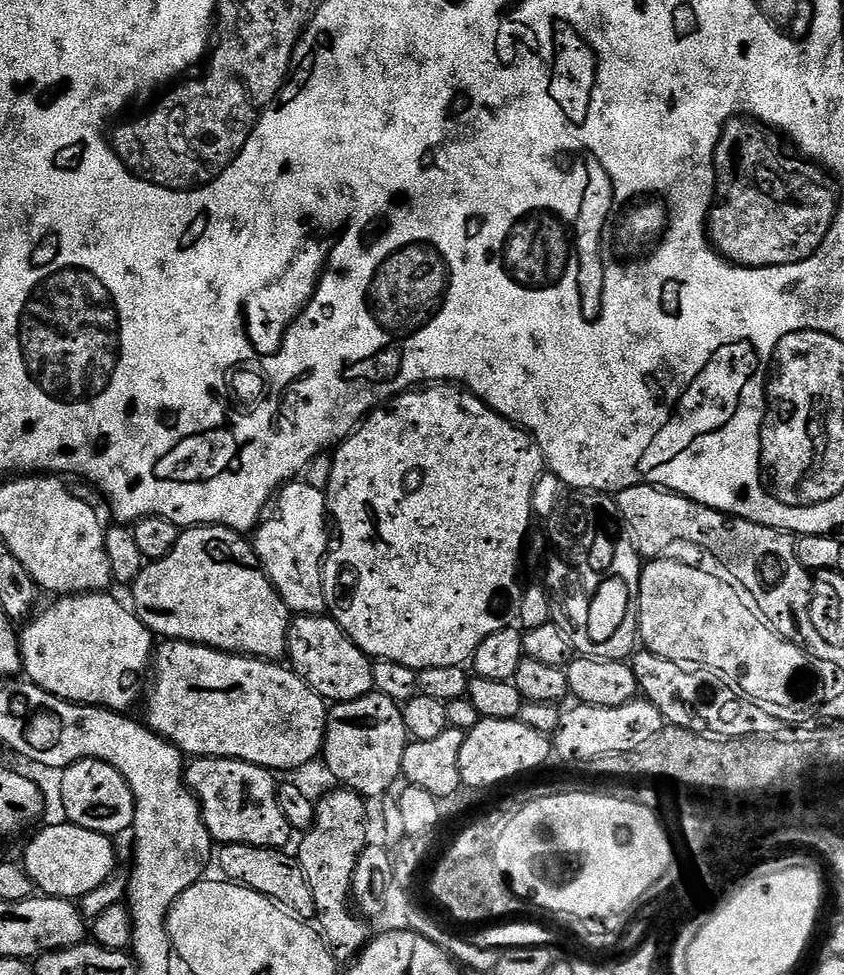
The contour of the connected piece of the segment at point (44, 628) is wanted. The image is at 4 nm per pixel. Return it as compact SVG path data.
M107 591L103 592L85 592L78 596L61 596L52 604L44 613L33 615L31 619L23 625L20 637L20 658L22 661L22 672L31 683L37 684L42 690L46 690L50 694L54 694L58 698L68 700L72 704L90 704L98 708L111 708L114 712L124 712L135 702L141 699L142 688L140 692L140 683L144 680L144 671L149 671L150 665L154 660L154 633L145 626L141 620L136 617L135 611L127 603L119 604L114 597L108 596Z

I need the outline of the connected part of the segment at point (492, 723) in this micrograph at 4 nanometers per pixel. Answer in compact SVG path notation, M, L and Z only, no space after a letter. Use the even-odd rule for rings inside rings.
M519 718L515 720L481 719L474 730L466 733L462 742L462 754L458 754L460 782L468 788L483 790L500 784L503 780L512 780L523 772L532 772L540 768L554 752L554 744L538 730L530 730Z

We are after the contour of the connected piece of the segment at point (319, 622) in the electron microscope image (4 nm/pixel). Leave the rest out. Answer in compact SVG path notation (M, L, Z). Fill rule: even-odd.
M297 615L288 626L288 650L286 656L287 659L292 659L292 662L290 662L291 670L304 679L324 701L341 704L342 702L350 702L351 700L368 696L374 691L372 686L374 682L373 661L361 648L354 646L354 642L341 630L339 624L331 615Z

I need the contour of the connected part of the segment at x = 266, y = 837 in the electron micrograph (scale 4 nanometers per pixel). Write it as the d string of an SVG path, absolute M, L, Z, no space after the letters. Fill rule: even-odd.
M205 756L191 761L184 769L184 782L200 804L200 813L208 827L213 841L225 844L249 844L259 848L287 849L288 839L294 836L294 829L282 815L282 806L278 806L278 780L271 771L262 766L254 766L241 760L227 760L217 756Z

